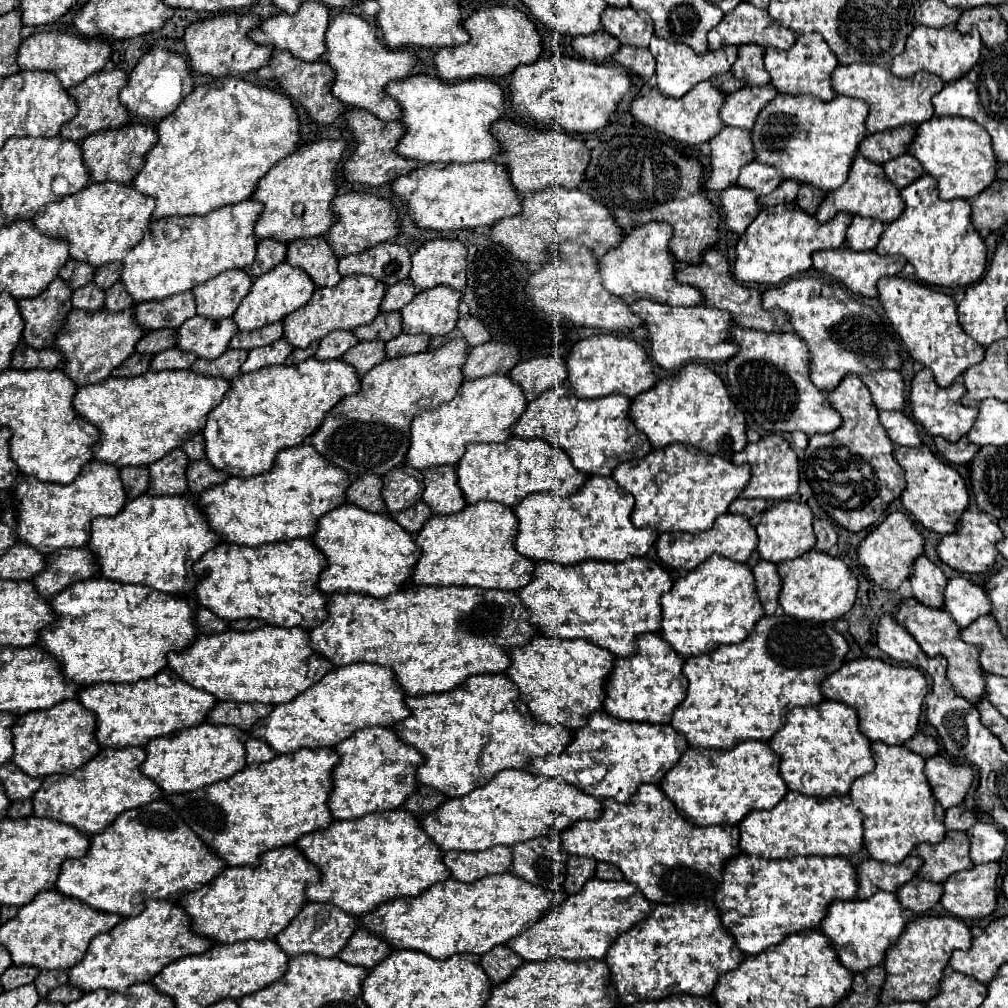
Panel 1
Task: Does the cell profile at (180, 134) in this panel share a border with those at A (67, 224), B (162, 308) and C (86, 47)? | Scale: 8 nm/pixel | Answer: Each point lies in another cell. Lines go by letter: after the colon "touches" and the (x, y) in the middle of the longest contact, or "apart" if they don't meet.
A: touches (146, 195)
B: apart
C: apart

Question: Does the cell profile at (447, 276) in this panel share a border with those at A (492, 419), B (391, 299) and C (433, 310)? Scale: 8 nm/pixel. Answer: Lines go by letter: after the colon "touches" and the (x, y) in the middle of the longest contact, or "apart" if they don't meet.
A: apart
B: touches (414, 283)
C: touches (444, 285)

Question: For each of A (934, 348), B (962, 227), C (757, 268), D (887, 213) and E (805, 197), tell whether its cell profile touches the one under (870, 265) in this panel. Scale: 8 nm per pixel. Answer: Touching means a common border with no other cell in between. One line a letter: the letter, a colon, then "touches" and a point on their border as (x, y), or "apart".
A: touches (880, 278)
B: touches (892, 254)
C: touches (824, 249)
D: apart
E: apart

